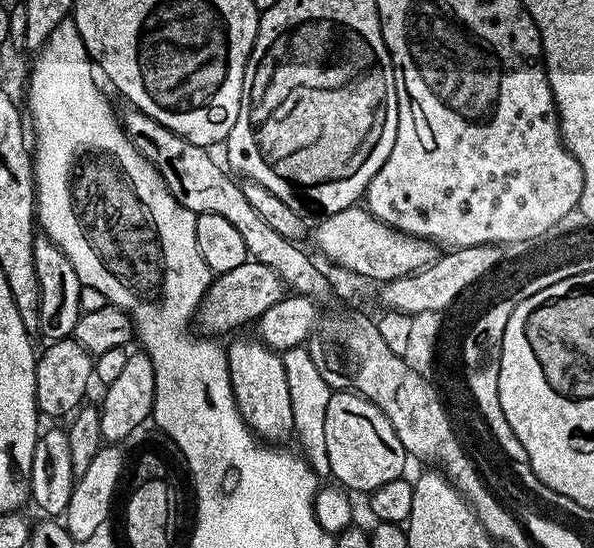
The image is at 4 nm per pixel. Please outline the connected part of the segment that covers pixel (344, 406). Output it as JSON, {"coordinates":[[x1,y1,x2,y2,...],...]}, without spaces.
{"coordinates":[[352,392,330,393,327,404,327,460,329,461,329,474,337,477,346,491,365,490,372,492,378,490,387,480,395,480,406,473,405,462,407,455,395,428,391,428,391,420,383,416,383,412,375,404,371,404,362,394]]}

